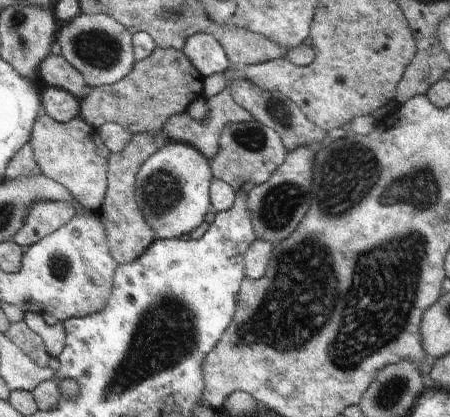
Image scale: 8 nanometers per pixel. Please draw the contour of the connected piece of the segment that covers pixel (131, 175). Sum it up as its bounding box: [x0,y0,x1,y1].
[97,132,161,263]

